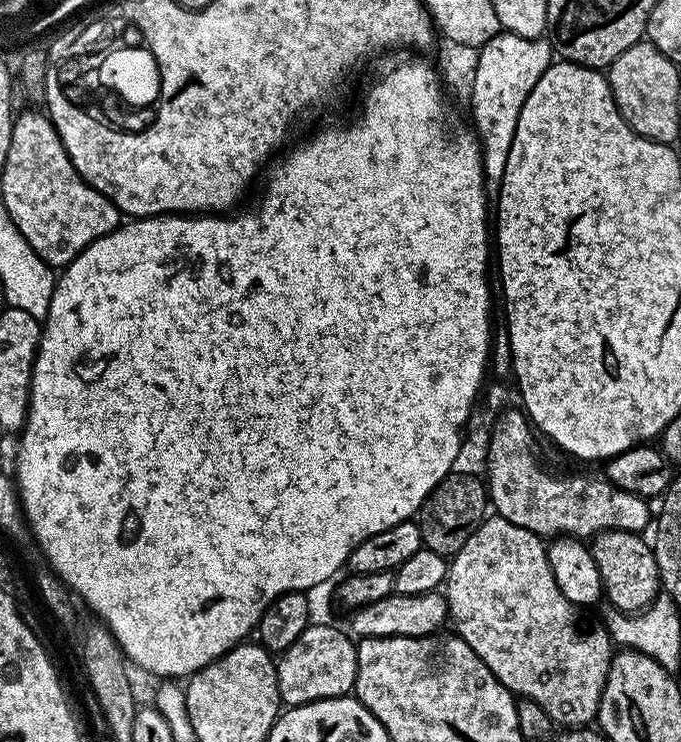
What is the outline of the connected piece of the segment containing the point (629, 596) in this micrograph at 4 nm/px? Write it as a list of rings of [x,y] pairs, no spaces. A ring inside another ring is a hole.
[[[622,530],[599,532],[591,537],[590,547],[594,562],[598,562],[598,574],[602,574],[602,586],[606,600],[617,612],[635,614],[644,611],[661,591],[662,585],[652,545],[643,535]]]

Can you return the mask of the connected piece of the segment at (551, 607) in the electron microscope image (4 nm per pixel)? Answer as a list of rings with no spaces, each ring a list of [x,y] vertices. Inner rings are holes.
[[[489,515],[466,546],[451,557],[446,579],[448,615],[455,635],[462,637],[486,662],[486,666],[509,692],[537,703],[560,726],[588,726],[597,719],[604,683],[614,655],[614,641],[603,623],[595,624],[583,616],[558,590],[550,570],[545,541],[506,518]]]

